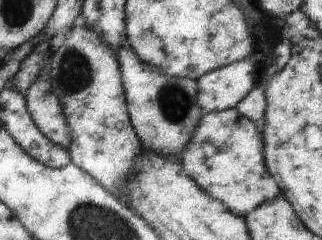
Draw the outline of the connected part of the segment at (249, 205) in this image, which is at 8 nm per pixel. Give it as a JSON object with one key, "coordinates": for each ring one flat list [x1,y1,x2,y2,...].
{"coordinates":[[236,108,204,113,179,155,186,175,240,217,252,213,264,200,283,195,266,169,262,135,258,131,260,125,244,117]]}

